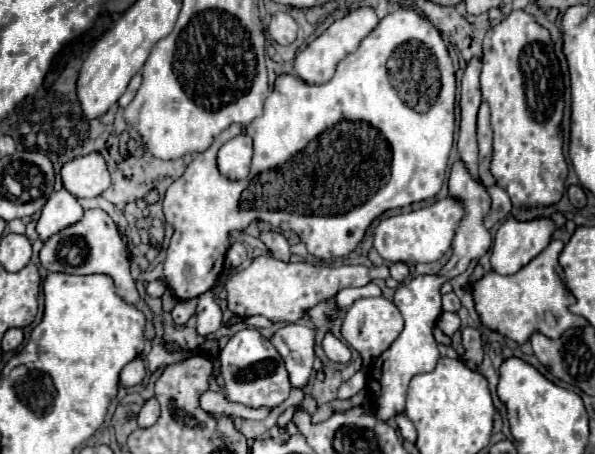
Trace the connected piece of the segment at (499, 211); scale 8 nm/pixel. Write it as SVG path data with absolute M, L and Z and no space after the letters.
M494 185L494 187L490 187L488 191L490 191L490 197L492 197L492 211L490 211L490 215L486 217L486 227L490 229L496 221L508 217L510 209L512 209L512 203L510 203L510 197L506 195L506 191L502 191L502 187Z

